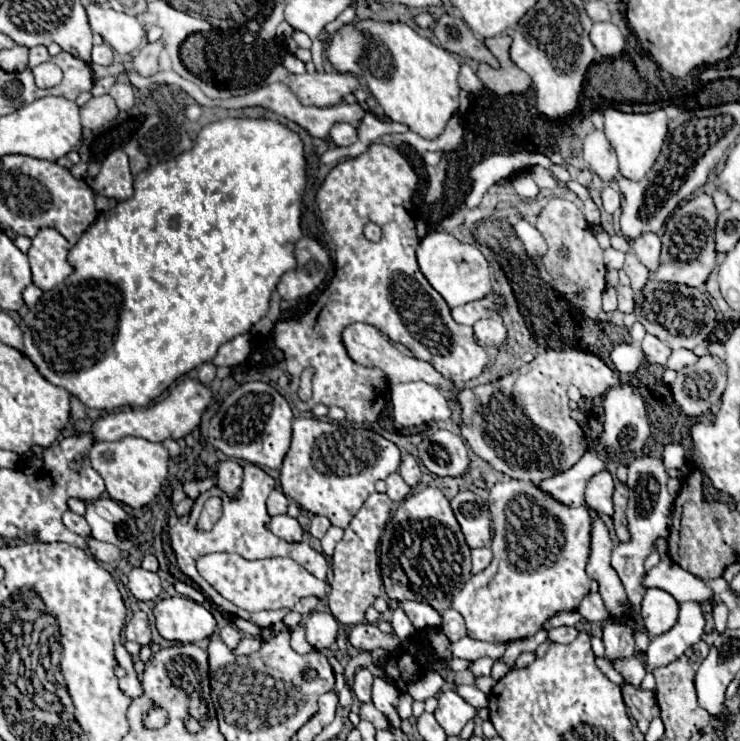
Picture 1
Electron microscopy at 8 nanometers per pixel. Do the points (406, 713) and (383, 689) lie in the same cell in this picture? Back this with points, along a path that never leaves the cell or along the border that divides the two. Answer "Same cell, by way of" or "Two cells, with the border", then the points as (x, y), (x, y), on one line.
Two cells, with the border (402, 722), (401, 716), (399, 715), (399, 712), (397, 712), (397, 706), (399, 704), (400, 694), (403, 691)

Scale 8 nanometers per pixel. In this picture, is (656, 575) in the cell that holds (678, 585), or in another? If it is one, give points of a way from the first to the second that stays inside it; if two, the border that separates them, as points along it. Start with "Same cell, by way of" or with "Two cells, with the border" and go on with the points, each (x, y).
Same cell, by way of (667, 583)

